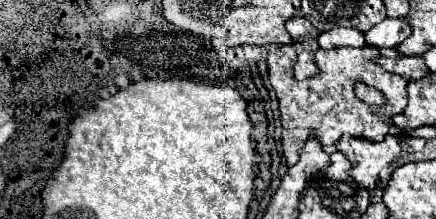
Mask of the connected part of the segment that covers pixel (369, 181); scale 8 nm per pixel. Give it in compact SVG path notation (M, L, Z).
M388 134L382 143L372 143L352 135L342 135L336 143L336 149L342 151L352 163L350 177L366 189L374 189L380 181L380 173L392 165L394 157L401 153L400 141Z

